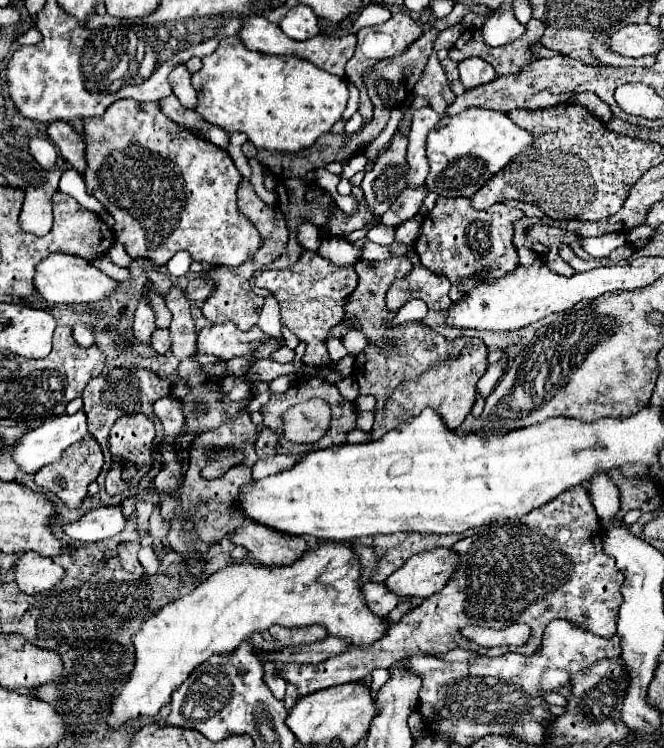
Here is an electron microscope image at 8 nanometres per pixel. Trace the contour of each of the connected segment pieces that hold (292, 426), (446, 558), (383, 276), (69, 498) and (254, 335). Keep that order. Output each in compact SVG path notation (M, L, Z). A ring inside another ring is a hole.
M321 398L293 406L283 416L285 438L291 442L317 442L329 428L329 420L331 410Z
M433 548L409 558L397 572L393 572L385 584L397 596L429 598L449 582L449 574L457 570L457 554L453 548Z
M399 256L399 258L389 258L389 260L383 260L383 262L371 262L371 260L359 260L355 264L355 270L357 270L357 276L359 276L359 284L353 292L353 296L347 298L345 302L345 318L343 322L357 322L357 326L353 326L353 330L359 330L363 332L365 336L383 336L383 332L391 330L393 326L389 326L389 321L395 318L396 313L391 312L385 304L385 294L389 290L389 286L393 284L393 280L397 278L403 278L409 270L413 268L411 260L405 258L405 256Z
M89 436L89 438L85 438L83 442L73 444L73 446L63 454L61 460L51 462L49 466L43 466L41 470L37 470L35 482L37 482L43 490L55 492L69 508L75 508L75 506L79 506L81 500L87 496L87 486L89 486L93 480L97 480L103 462L105 462L105 458L103 458L103 450L101 450L99 442L95 442L95 438Z
M225 322L225 324L213 324L211 328L203 328L197 336L197 352L201 354L211 354L217 356L221 360L231 360L235 356L249 356L255 352L255 348L259 346L259 342L263 342L267 336L261 332L241 332L235 322Z

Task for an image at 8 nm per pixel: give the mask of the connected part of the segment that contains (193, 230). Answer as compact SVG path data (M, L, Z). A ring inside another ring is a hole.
M117 100L105 110L103 116L85 118L87 138L87 172L83 180L87 192L99 202L107 202L109 214L115 218L115 238L125 244L129 256L149 258L155 264L167 264L177 250L187 250L193 260L205 264L241 266L259 250L257 228L237 212L237 188L241 174L235 168L227 150L211 144L195 134L175 136L171 128L181 128L167 114L159 102Z

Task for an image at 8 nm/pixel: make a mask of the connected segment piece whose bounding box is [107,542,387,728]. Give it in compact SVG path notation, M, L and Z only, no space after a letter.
M321 542L319 546L309 548L297 562L289 566L271 568L253 562L239 562L221 568L187 596L163 606L133 636L135 668L129 680L125 682L121 694L113 700L107 724L111 728L119 728L121 724L127 722L127 718L155 716L171 700L171 692L175 690L175 686L179 686L195 666L205 662L211 654L233 652L243 640L249 640L253 632L265 632L271 624L281 624L289 628L323 624L329 634L345 638L355 646L367 646L379 640L387 632L387 626L379 616L375 616L365 606L359 580L361 580L359 556L353 552L349 544L333 544L333 542Z

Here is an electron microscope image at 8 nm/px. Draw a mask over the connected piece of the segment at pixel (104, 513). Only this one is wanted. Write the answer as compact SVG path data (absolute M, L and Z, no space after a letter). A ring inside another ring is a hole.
M103 506L87 512L75 524L67 524L65 534L83 544L91 544L117 536L125 530L127 522L129 520L123 516L123 506Z

